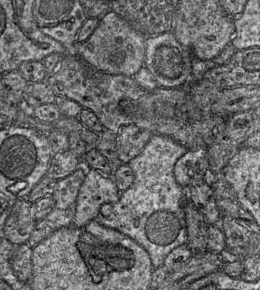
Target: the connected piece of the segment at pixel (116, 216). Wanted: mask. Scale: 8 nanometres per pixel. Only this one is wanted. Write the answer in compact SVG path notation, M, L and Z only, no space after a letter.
M153 134L141 153L128 162L134 173L134 182L122 191L118 202L114 205L104 203L101 213L94 219L100 225L117 230L140 244L149 254L153 268L163 266L166 256L176 247L187 243L187 226L185 219L185 204L187 198L185 189L174 177L174 166L188 149L169 136Z

